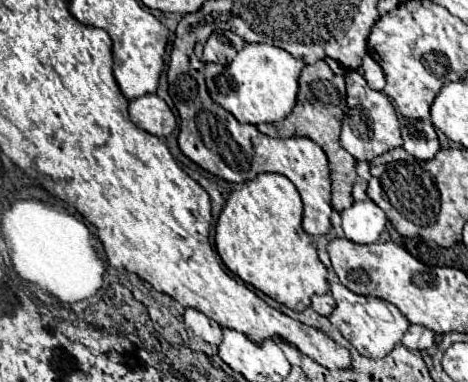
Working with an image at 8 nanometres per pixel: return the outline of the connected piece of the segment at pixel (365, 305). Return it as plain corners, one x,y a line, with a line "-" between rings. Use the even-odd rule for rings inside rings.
331,282
331,294
337,302
335,310
331,312
331,324
359,350
359,354
369,358
383,358
387,356
403,338
405,330
409,328
409,320
393,306
377,298
371,300
367,296
359,296
345,288
341,282

